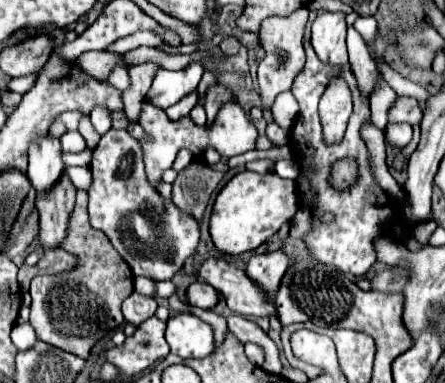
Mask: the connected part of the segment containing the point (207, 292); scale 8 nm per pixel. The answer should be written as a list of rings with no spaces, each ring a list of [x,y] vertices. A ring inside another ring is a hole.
[[[197,280],[187,288],[187,302],[195,308],[211,310],[219,302],[219,292],[213,286]]]

